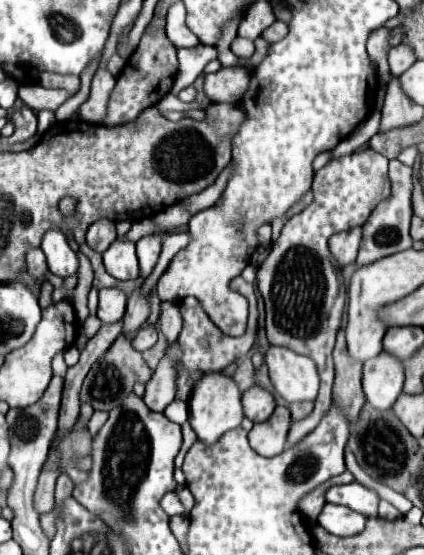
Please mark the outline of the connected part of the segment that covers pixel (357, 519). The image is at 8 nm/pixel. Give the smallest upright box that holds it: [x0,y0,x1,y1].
[319,503,365,537]

